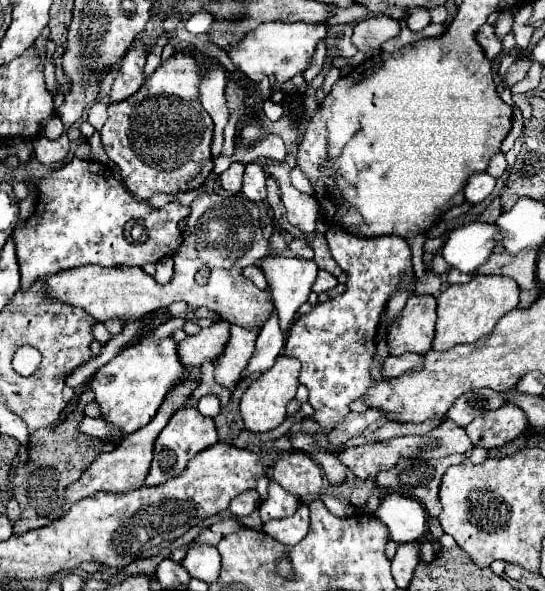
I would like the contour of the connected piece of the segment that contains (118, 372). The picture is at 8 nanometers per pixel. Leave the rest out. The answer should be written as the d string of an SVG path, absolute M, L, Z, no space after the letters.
M166 337L162 341L146 339L126 347L120 355L106 363L90 381L90 389L94 391L94 401L100 407L102 419L106 423L112 423L124 435L130 435L150 423L168 389L172 389L172 385L178 385L182 375L188 371L184 365L180 365L176 349L178 343L172 337Z

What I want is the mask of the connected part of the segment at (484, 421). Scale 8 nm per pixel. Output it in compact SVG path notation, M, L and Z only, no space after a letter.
M506 403L496 411L488 411L482 417L476 417L466 427L466 435L470 437L474 447L478 445L484 449L492 449L516 439L526 427L526 413L518 405Z

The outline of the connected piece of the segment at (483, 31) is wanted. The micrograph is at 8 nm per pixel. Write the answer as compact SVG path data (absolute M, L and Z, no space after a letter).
M484 23L484 25L480 27L480 31L476 31L476 41L480 43L482 51L486 53L486 57L488 57L490 61L492 61L492 59L500 53L500 49L502 49L502 41L494 35L492 25L488 25L488 23Z

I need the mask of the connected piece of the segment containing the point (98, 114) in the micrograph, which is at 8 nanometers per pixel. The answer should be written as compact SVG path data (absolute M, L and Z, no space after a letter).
M96 101L96 103L88 109L88 123L90 123L92 127L96 127L96 133L100 133L102 125L104 125L104 121L106 121L106 107L108 107L108 105Z

